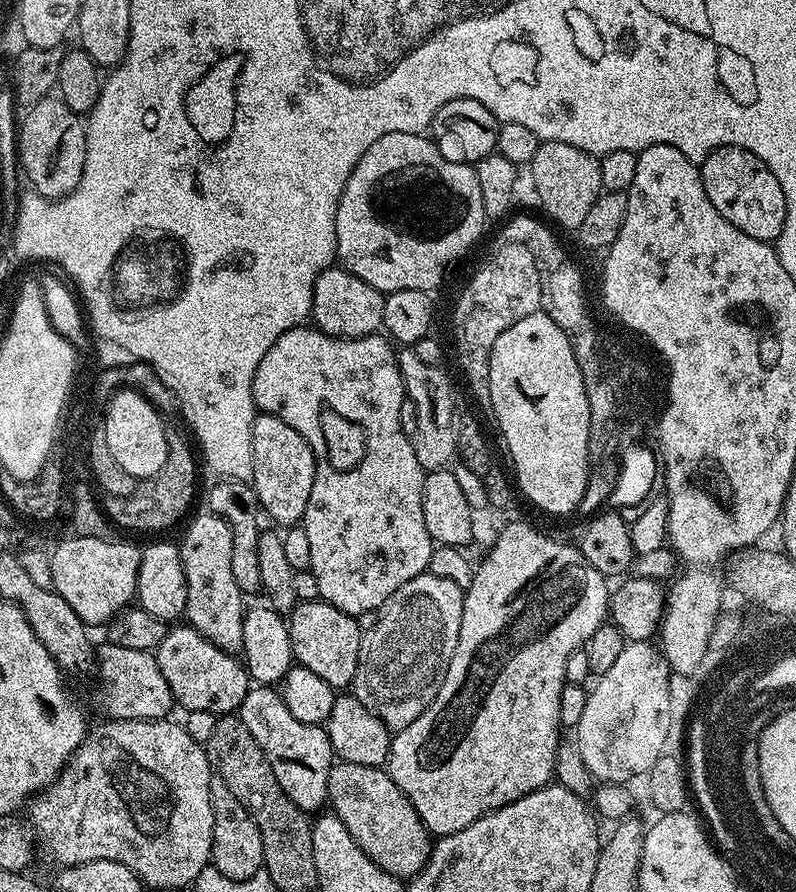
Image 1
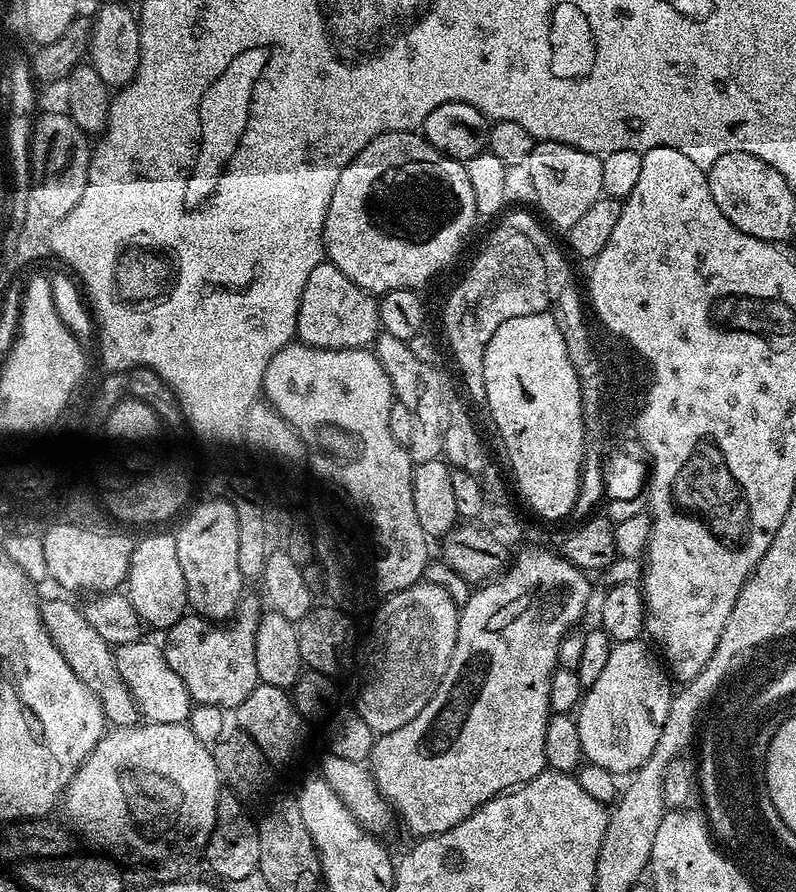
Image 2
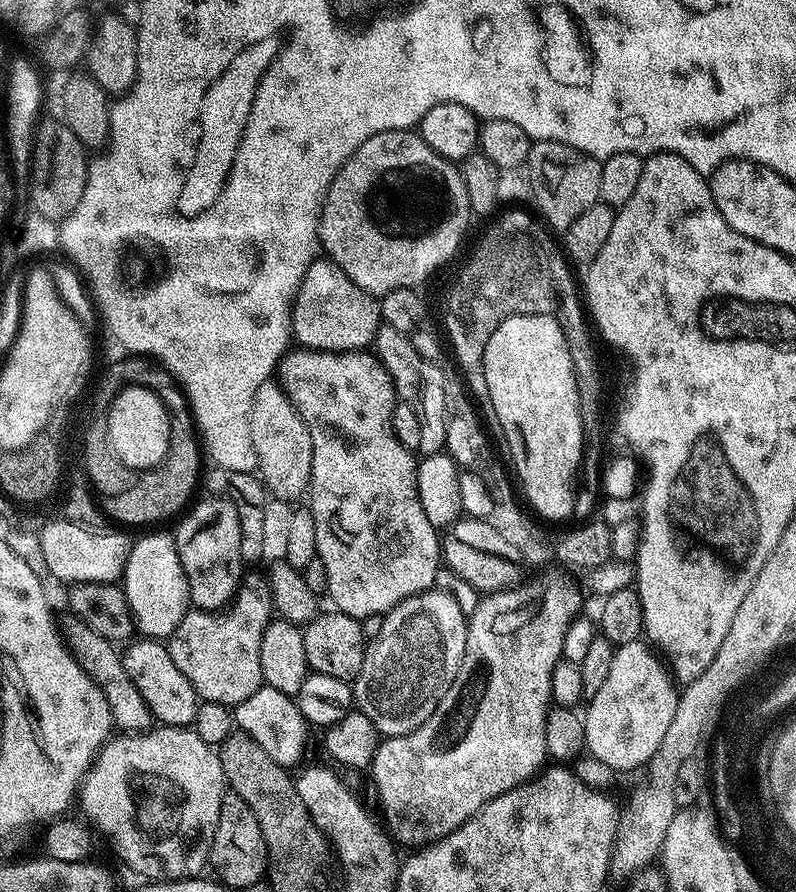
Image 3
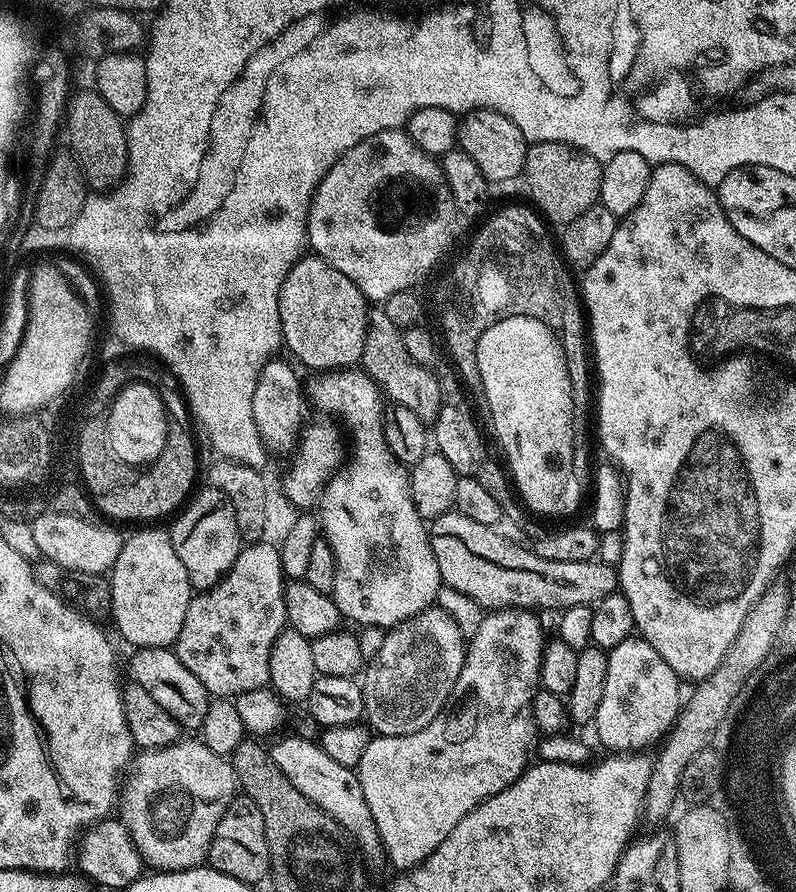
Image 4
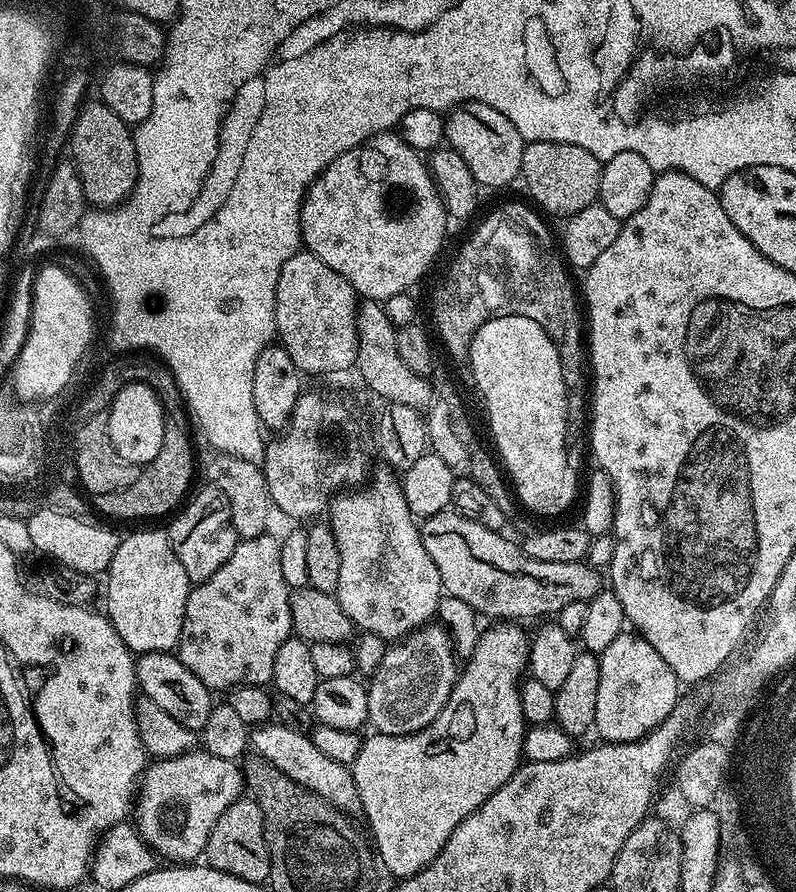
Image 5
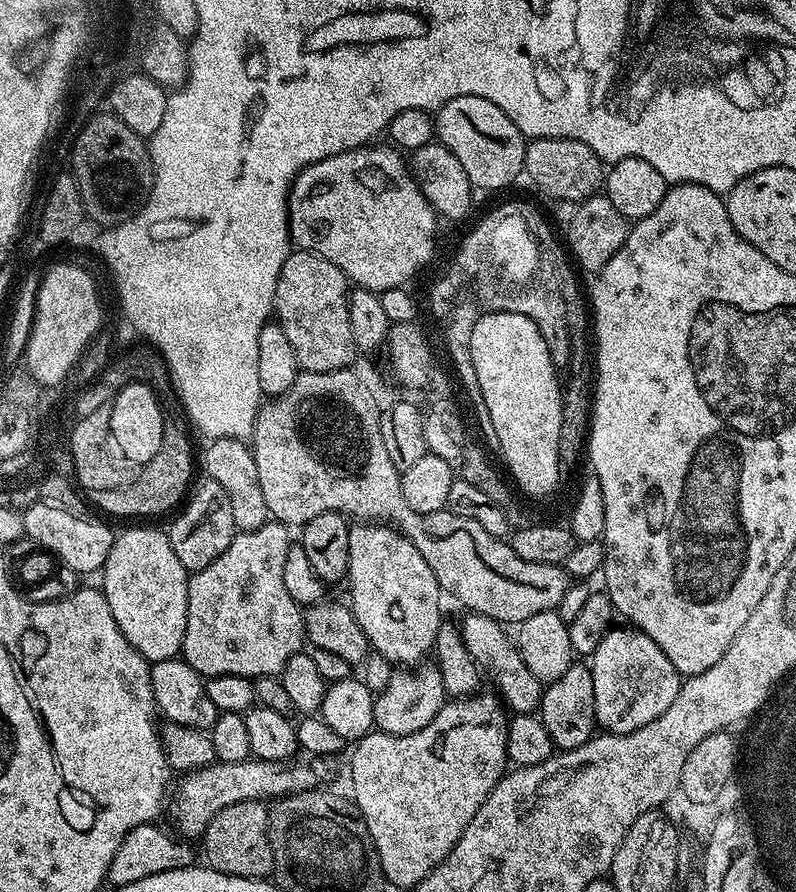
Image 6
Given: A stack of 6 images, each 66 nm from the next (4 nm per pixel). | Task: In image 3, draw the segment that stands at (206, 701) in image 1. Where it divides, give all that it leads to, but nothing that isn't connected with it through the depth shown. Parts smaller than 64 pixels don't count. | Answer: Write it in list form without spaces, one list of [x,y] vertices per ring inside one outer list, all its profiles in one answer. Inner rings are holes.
[[[256,572],[249,576],[247,573],[226,606],[219,610],[190,610],[185,614],[182,622],[178,622],[171,636],[167,637],[168,653],[170,658],[174,658],[174,666],[186,674],[201,701],[235,706],[246,702],[254,690],[265,687],[262,678],[262,634],[266,634],[266,626],[273,618],[272,591],[268,588],[267,579],[261,573],[260,576]]]

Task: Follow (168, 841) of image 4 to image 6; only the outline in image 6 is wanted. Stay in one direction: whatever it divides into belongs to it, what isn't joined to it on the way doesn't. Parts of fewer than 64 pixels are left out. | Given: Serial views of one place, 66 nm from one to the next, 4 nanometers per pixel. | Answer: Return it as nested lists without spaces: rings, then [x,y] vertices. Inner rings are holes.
[[[249,758],[242,762],[229,764],[215,763],[208,768],[199,768],[179,777],[180,785],[175,785],[170,796],[172,820],[176,823],[175,831],[184,838],[203,837],[206,826],[219,812],[226,810],[234,802],[258,800],[271,802],[281,796],[295,792],[310,792],[319,789],[332,776],[333,761],[328,758],[304,758],[301,764],[282,760],[262,760]]]

